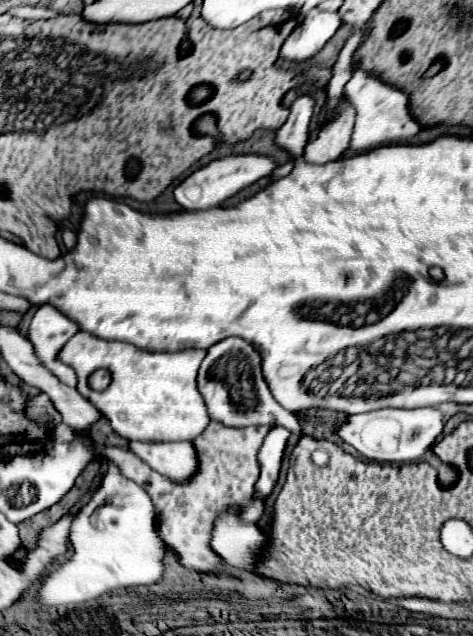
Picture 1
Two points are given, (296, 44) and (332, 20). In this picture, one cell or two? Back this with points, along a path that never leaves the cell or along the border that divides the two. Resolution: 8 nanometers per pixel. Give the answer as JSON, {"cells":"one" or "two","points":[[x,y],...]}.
{"cells":"one","points":[[314,32]]}

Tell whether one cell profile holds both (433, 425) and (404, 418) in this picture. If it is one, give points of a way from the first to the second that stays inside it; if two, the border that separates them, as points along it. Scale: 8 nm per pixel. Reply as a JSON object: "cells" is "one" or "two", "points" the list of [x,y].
{"cells":"one","points":[[421,419]]}

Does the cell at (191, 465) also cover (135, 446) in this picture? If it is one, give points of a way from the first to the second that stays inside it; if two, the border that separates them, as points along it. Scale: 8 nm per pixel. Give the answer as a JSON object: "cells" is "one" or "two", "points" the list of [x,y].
{"cells":"one","points":[[153,460],[140,451]]}

